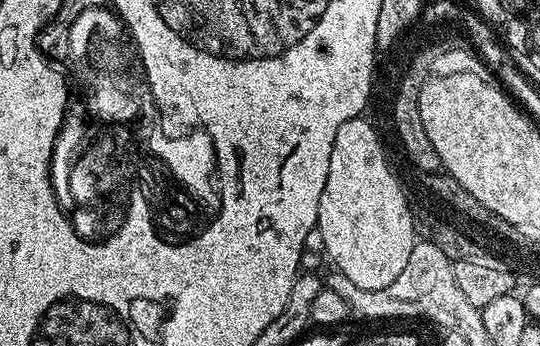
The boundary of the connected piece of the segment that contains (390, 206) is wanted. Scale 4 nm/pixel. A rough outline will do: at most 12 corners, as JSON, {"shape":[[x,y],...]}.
{"shape":[[371,122],[333,138],[317,237],[361,290],[417,241]]}

